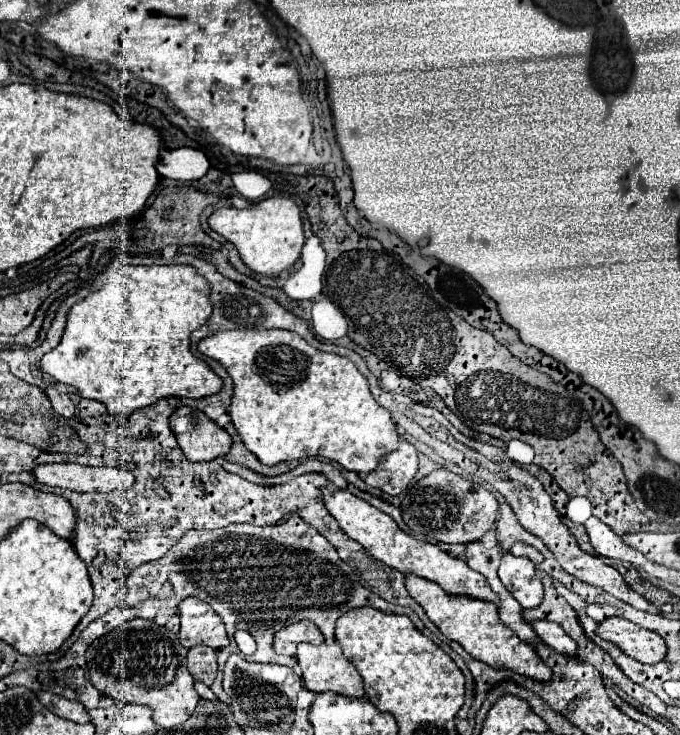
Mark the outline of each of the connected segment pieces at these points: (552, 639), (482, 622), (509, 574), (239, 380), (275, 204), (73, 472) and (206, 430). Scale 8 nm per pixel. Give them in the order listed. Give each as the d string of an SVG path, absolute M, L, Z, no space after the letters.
M533 621L531 623L535 633L541 637L541 641L545 641L549 647L553 647L557 653L567 655L567 657L575 657L577 653L577 643L557 625L557 623L549 623L549 621Z
M405 573L405 587L409 595L423 607L427 617L439 627L439 631L451 639L457 641L473 659L485 661L487 665L499 669L499 667L509 667L515 673L539 679L539 681L549 681L551 669L541 661L541 657L535 653L535 649L523 641L511 629L507 629L501 621L499 615L495 613L495 603L473 599L473 597L451 597L447 595L439 585L417 577L413 573Z
M505 551L499 565L499 579L503 581L505 589L521 603L523 609L531 609L541 603L543 585L537 577L533 561L515 557L513 553Z
M285 329L219 331L201 339L197 349L203 355L219 361L233 379L235 387L229 417L245 447L263 465L307 457L325 457L337 461L349 471L369 473L377 469L379 457L397 449L399 435L395 423L391 421L391 413L373 399L367 379L347 357L319 351L297 333Z
M269 197L247 209L217 209L209 217L209 227L231 241L243 263L263 277L279 277L283 271L291 269L305 245L301 209L287 197Z
M79 463L37 465L31 473L39 483L83 493L113 489L123 491L129 489L135 481L129 471L119 467L85 467Z
M195 407L175 409L169 425L189 461L211 461L231 447L229 433Z

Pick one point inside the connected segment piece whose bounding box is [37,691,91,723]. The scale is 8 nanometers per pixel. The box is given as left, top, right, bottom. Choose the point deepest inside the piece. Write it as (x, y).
(73, 710)

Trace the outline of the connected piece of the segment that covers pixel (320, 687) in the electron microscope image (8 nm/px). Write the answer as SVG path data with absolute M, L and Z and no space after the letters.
M301 643L297 647L297 661L301 665L301 679L303 679L303 685L313 691L313 693L327 693L327 691L335 691L339 695L345 695L345 697L363 697L365 691L363 691L363 679L359 677L359 671L355 669L353 663L349 663L345 657L343 657L343 651L337 643L333 645L311 645L311 643Z

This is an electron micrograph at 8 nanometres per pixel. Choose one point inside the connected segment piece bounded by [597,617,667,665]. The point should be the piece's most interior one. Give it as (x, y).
(641, 644)

